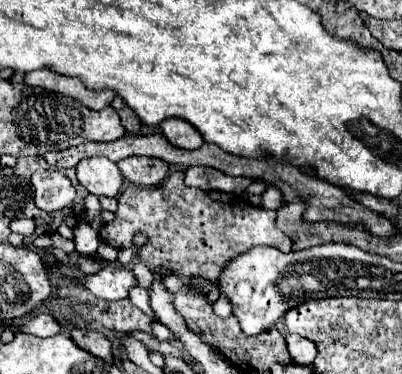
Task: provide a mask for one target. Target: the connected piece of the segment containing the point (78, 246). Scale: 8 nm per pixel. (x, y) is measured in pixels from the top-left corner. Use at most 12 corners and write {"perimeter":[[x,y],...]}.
{"perimeter":[[87,222],[73,228],[75,250],[93,256],[101,244],[99,232]]}

